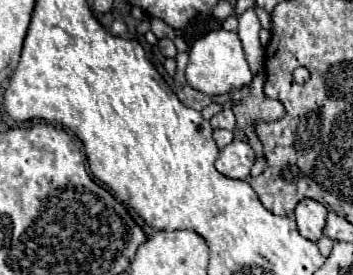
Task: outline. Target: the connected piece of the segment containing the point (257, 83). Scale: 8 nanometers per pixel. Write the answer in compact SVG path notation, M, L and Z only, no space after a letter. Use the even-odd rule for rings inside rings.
M261 68L255 78L251 80L251 84L235 90L231 94L233 100L233 114L237 118L237 132L235 134L243 134L245 142L249 142L255 150L257 156L263 156L261 150L261 142L255 136L253 130L253 122L269 122L269 120L279 120L285 116L285 108L275 102L275 100L267 100L263 88L265 88L265 68Z

